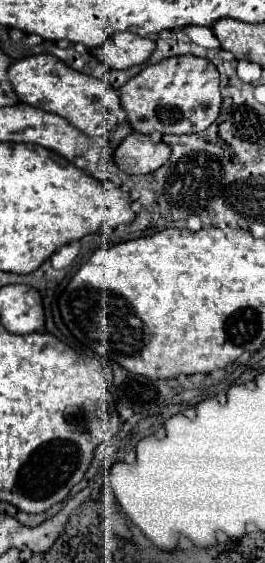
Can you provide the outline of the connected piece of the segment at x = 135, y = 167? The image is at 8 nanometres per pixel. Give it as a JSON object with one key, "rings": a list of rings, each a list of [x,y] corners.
{"rings":[[[130,133],[112,155],[116,167],[128,175],[148,175],[162,167],[170,155],[166,143],[154,143],[148,135]]]}

